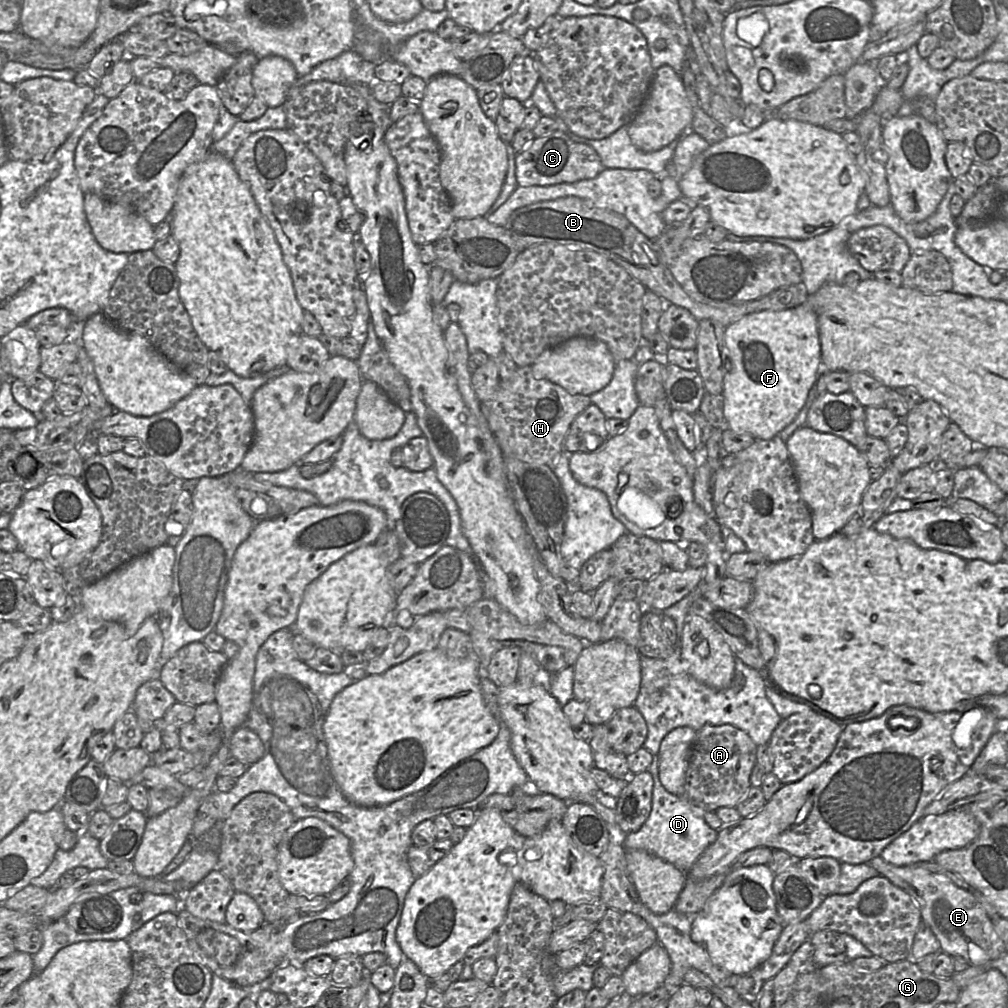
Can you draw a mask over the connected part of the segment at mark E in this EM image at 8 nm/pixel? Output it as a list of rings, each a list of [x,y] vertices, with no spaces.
[[[880,856],[868,861],[880,876],[908,893],[920,909],[921,921],[925,922],[939,944],[940,951],[950,956],[961,956],[968,966],[978,966],[997,959],[1006,951],[1005,944],[994,929],[992,920],[981,904],[968,891],[954,885],[947,877],[930,873],[917,866],[894,866]]]

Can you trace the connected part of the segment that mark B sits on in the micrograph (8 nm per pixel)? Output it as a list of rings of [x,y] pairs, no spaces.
[[[567,196],[542,201],[515,210],[504,226],[520,251],[537,244],[557,244],[597,252],[623,267],[634,279],[663,298],[667,303],[681,306],[699,321],[716,320],[725,328],[741,317],[761,311],[780,311],[794,308],[807,301],[809,293],[803,283],[780,287],[756,300],[739,304],[714,306],[694,299],[675,279],[667,266],[661,248],[655,240],[639,231],[625,216],[593,205],[589,200]]]

